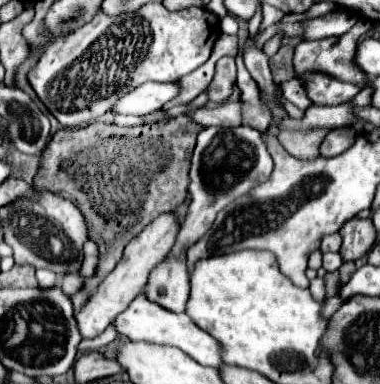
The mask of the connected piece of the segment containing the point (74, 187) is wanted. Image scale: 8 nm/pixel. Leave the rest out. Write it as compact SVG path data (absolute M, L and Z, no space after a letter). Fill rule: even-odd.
M186 115L162 121L162 123L148 123L140 127L118 127L118 125L106 125L106 123L92 123L82 129L60 129L52 135L50 143L42 151L40 167L34 177L34 185L40 189L50 189L66 199L70 199L84 215L88 223L88 237L98 245L98 267L92 279L88 279L82 289L74 295L70 295L74 313L78 313L84 303L88 301L90 293L98 289L102 279L116 267L116 263L122 257L124 247L132 237L136 237L154 217L160 213L178 209L178 205L184 203L188 195L190 185L190 157L194 151L196 135L202 129L202 125L194 125Z

